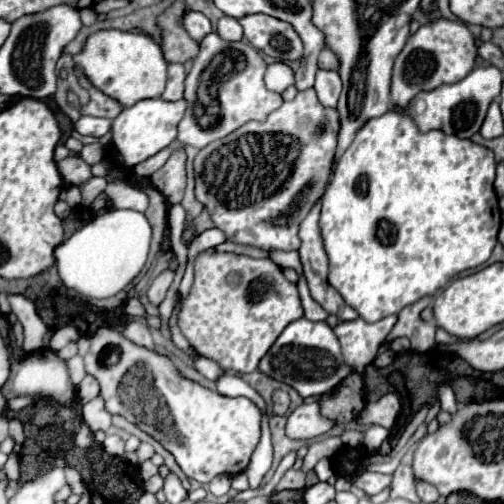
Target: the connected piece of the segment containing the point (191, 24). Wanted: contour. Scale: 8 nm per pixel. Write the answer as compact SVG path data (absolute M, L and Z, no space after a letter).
M189 10L185 16L183 16L183 26L185 30L189 32L189 36L195 40L195 42L201 42L209 32L211 32L211 22L207 16L203 16L201 12L193 12Z

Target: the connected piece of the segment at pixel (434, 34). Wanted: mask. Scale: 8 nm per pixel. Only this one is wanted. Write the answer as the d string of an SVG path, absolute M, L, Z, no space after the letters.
M437 18L431 24L421 26L407 40L405 48L399 52L395 60L393 82L391 82L393 104L407 110L407 102L415 98L415 94L419 94L421 90L433 90L439 84L463 80L473 70L475 56L477 56L477 46L465 24Z

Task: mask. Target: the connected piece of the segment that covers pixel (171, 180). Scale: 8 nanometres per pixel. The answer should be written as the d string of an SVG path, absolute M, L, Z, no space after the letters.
M175 150L171 158L165 162L165 166L161 166L151 176L151 184L165 196L167 204L177 204L183 200L183 190L187 180L185 164L187 164L185 150Z

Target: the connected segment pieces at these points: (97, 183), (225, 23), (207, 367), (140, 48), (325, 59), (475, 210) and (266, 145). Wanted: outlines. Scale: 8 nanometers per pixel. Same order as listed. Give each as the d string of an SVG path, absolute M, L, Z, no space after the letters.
M91 178L91 182L85 182L81 186L81 194L83 194L83 204L89 206L101 192L105 192L107 180L105 178Z
M223 16L223 18L217 22L217 34L219 34L225 42L243 40L243 28L241 28L241 24L239 24L235 18L227 18L227 16Z
M199 356L199 360L195 362L195 370L201 372L209 380L215 380L215 378L219 378L223 374L223 370L221 370L221 366L217 362L213 362L209 358L203 358L203 356Z
M117 28L97 30L85 42L79 54L75 54L75 64L81 68L85 78L103 94L115 98L121 106L133 106L143 98L159 98L167 82L167 60L149 36L125 32Z
M323 48L323 54L319 54L319 68L321 70L337 70L339 68L339 60L329 48Z
M389 110L387 114L383 114L379 118L367 120L365 126L357 132L351 146L345 150L343 158L339 160L335 174L333 174L333 180L323 194L319 228L321 228L325 252L329 256L329 282L331 282L331 286L343 296L347 306L357 310L357 314L363 320L377 322L385 316L399 314L405 306L417 302L423 296L437 294L459 272L485 264L497 244L497 232L501 228L501 210L499 210L499 200L497 200L497 194L493 188L493 180L495 180L495 158L493 158L491 150L487 150L485 146L479 146L471 140L461 140L455 136L443 134L441 130L431 130L431 132L423 134L423 132L419 132L419 128L411 120L411 116L401 116L401 114L395 114L393 110Z
M313 88L299 92L291 102L283 102L281 108L273 110L267 122L249 122L231 132L227 138L215 140L199 150L195 158L197 200L205 204L215 226L223 230L231 242L257 246L261 250L297 250L299 222L307 216L307 210L311 210L315 200L323 194L325 180L329 178L331 158L335 152L335 126L339 126L335 118L335 108L325 108L317 100Z

